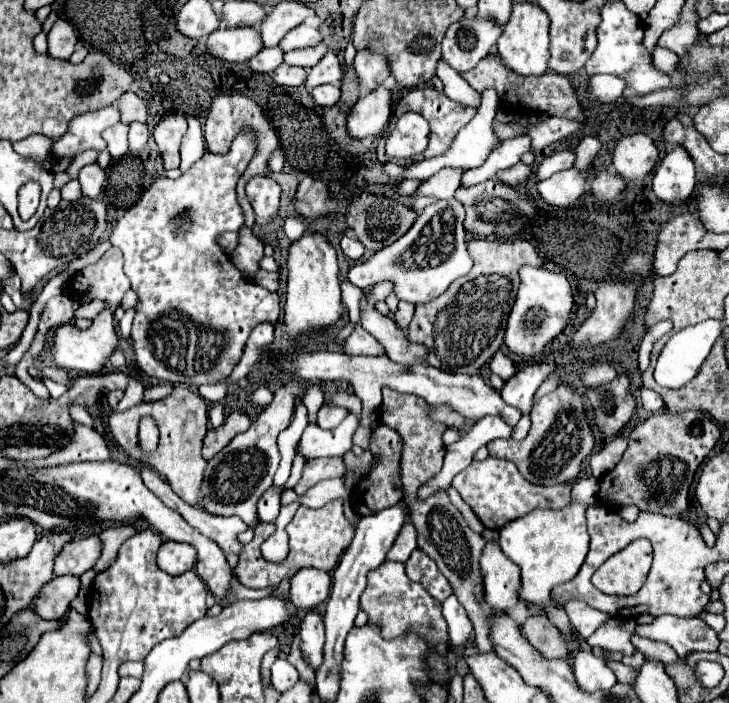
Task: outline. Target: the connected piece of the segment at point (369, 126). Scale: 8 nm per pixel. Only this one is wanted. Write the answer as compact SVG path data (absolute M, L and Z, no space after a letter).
M379 86L375 92L357 100L347 114L347 134L353 140L377 136L387 128L391 116L391 92Z

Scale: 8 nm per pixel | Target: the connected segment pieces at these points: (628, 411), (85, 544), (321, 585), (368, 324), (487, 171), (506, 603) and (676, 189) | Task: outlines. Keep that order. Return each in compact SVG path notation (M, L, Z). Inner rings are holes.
M617 374L615 380L599 384L585 392L595 410L595 424L605 436L615 436L633 416L635 398L629 392L629 378Z
M97 536L73 538L69 544L63 546L59 556L55 558L53 572L81 576L83 572L95 566L99 554L101 554L101 540Z
M303 568L291 578L291 596L299 610L313 610L321 602L327 600L331 590L331 576L323 570Z
M367 294L361 296L361 326L385 348L391 360L401 364L423 362L427 348L419 344L409 344L403 330L395 324L393 318L379 314L375 306L367 304Z
M517 136L517 138L511 138L511 140L503 140L493 150L493 154L489 154L489 158L483 166L465 172L461 184L473 186L477 182L485 182L487 178L493 178L499 170L515 166L521 160L521 156L529 150L531 150L531 138L529 136Z
M487 542L481 556L483 598L489 608L507 612L519 602L519 566L513 564L499 548Z
M671 148L653 176L653 192L657 200L679 204L689 200L695 188L695 166L683 148Z

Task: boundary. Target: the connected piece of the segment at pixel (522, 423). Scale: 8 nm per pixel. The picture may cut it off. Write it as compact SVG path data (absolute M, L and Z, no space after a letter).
M530 413L523 414L517 425L513 428L512 439L522 440L526 437L531 427Z

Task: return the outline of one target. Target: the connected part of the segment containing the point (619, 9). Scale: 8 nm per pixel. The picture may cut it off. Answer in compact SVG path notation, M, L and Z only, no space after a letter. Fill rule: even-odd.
M607 2L601 10L601 18L603 20L597 28L599 44L597 44L593 56L585 64L585 70L589 76L593 76L593 74L619 76L627 82L627 88L635 90L639 96L671 86L671 78L665 72L655 68L651 52L647 52L647 48L643 46L645 28L643 28L643 22L639 20L639 16L629 12L623 2Z

